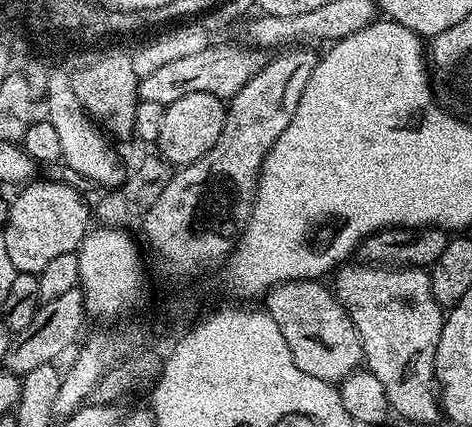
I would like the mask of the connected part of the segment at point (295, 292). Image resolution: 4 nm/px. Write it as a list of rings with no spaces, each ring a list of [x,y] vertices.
[[[319,280],[281,282],[265,295],[265,309],[273,316],[277,328],[281,328],[281,336],[285,336],[285,344],[289,344],[289,352],[293,352],[297,368],[301,368],[301,372],[309,372],[309,376],[317,376],[317,380],[339,384],[360,369],[363,345],[349,312],[335,299],[334,289],[323,284]]]

